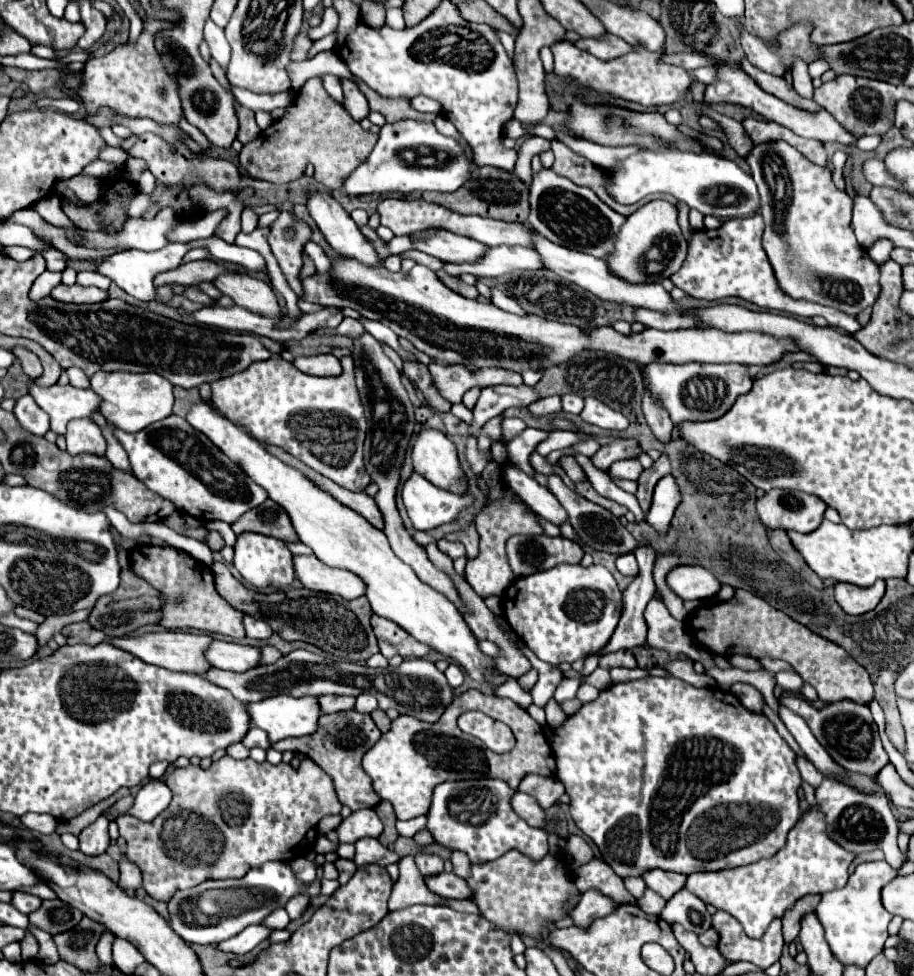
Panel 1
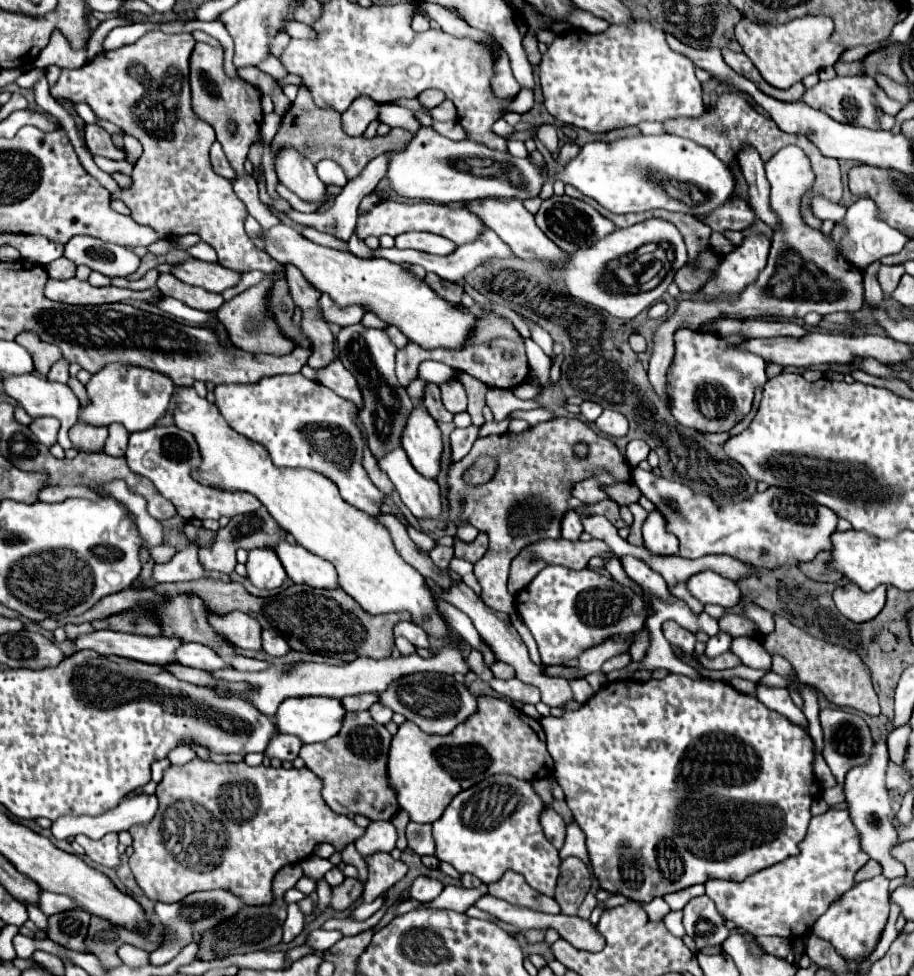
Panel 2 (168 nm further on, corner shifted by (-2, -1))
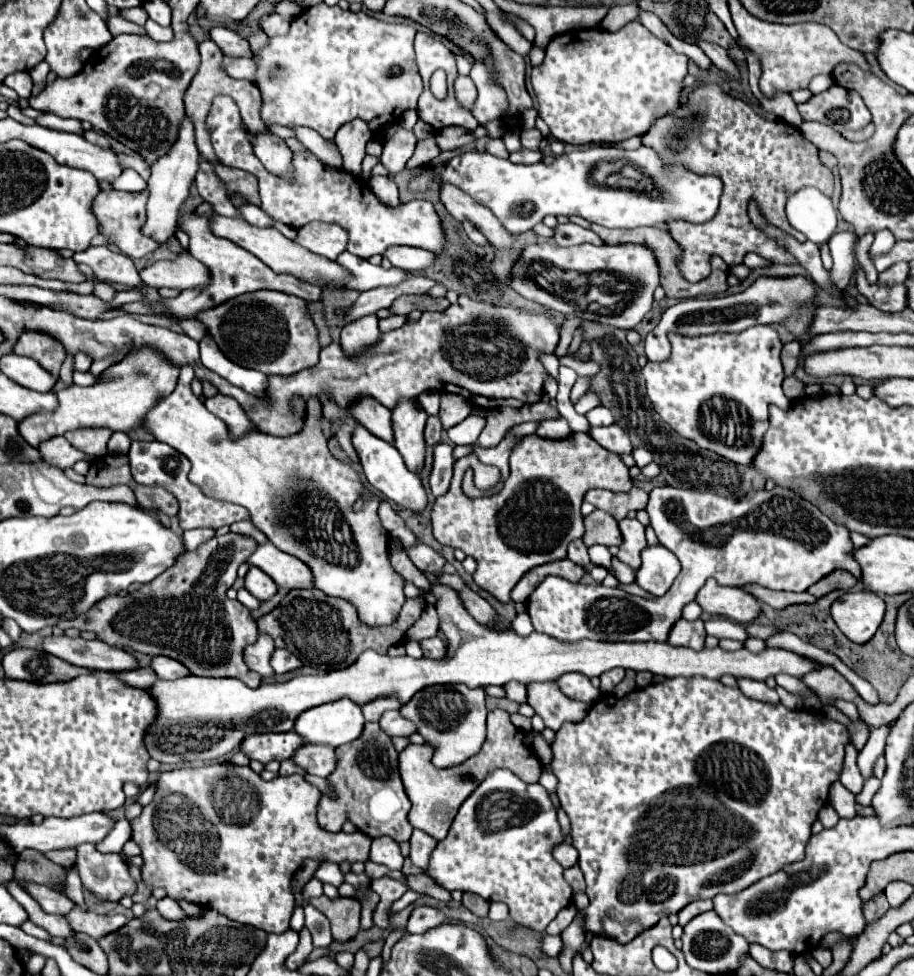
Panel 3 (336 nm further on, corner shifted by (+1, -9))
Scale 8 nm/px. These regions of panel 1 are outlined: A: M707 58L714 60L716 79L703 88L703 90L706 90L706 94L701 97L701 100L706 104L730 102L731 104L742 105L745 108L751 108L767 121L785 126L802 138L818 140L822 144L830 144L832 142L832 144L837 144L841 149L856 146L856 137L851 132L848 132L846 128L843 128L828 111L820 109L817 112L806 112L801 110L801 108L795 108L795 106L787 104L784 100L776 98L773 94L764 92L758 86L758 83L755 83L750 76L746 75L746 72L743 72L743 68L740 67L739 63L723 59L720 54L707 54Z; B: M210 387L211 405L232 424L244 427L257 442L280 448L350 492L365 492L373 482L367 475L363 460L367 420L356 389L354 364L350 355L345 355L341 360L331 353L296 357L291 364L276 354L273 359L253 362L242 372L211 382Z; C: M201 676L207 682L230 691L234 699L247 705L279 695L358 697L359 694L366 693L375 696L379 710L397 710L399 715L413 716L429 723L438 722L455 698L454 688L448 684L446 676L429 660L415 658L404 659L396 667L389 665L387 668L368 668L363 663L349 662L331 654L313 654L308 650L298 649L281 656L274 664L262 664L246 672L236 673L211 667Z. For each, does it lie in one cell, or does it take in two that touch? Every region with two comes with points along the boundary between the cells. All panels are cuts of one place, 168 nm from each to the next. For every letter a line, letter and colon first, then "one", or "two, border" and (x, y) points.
A: one
B: two, border (341, 360), (342, 372), (334, 376), (310, 375), (301, 371), (292, 363)
C: one

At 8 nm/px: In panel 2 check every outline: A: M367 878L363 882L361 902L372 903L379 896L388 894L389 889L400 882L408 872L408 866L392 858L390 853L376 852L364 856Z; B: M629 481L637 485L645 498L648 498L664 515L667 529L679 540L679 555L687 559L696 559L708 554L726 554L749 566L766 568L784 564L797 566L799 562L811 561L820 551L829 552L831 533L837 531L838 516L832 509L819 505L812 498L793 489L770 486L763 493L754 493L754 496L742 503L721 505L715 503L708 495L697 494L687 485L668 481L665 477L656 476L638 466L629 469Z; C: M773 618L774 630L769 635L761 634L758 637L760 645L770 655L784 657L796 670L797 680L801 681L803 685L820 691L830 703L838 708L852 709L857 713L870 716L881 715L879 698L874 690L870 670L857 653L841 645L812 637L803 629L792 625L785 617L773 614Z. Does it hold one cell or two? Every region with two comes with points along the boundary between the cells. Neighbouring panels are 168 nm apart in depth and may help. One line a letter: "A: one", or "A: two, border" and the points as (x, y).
A: one
B: one
C: one

